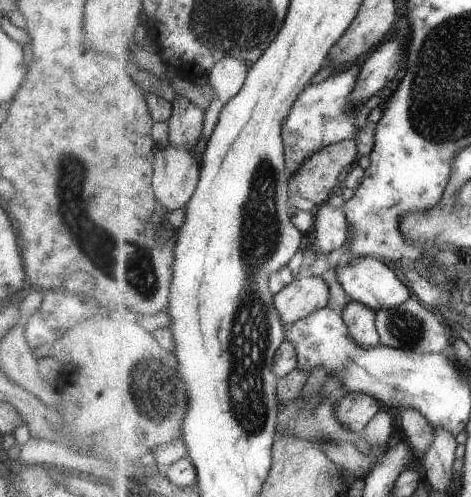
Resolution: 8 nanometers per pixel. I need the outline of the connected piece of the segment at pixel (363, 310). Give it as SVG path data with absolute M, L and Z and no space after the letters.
M349 301L341 313L349 334L363 348L375 348L381 343L376 328L376 312L361 302Z

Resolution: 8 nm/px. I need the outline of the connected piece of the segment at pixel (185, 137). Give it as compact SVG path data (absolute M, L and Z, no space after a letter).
M182 95L179 100L175 100L173 116L168 122L168 140L181 150L193 152L203 132L203 120L205 110Z

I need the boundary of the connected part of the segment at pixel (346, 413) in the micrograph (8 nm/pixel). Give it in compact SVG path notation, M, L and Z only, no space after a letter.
M351 392L337 404L337 418L345 428L363 433L379 410L381 410L381 402L375 400L373 396L363 392Z

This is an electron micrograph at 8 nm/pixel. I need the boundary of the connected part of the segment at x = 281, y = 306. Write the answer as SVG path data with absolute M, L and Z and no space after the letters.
M299 276L274 296L274 303L284 324L295 324L303 318L329 306L331 292L319 276Z

